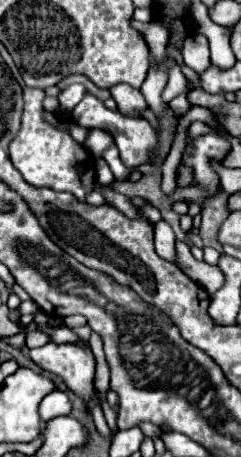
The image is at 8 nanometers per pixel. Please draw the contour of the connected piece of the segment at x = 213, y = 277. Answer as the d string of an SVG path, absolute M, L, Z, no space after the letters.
M177 242L177 262L183 272L191 276L197 284L207 288L207 294L215 294L225 284L225 274L219 266L209 266L207 262L197 262L187 246L187 242Z

